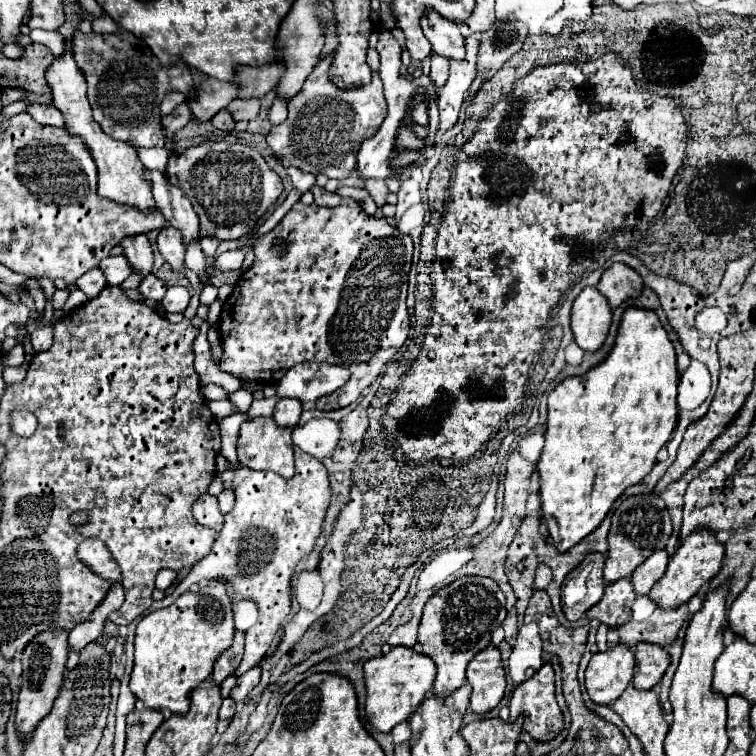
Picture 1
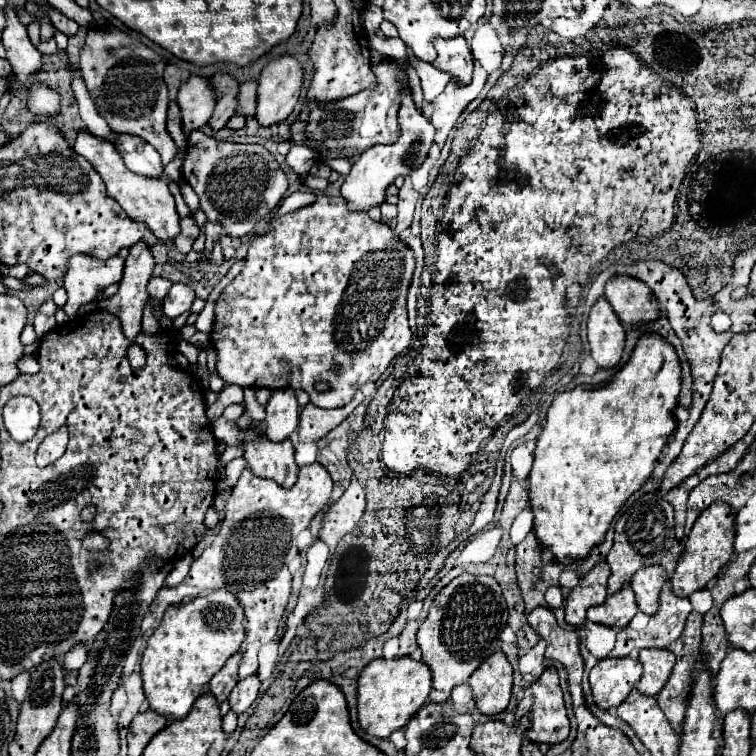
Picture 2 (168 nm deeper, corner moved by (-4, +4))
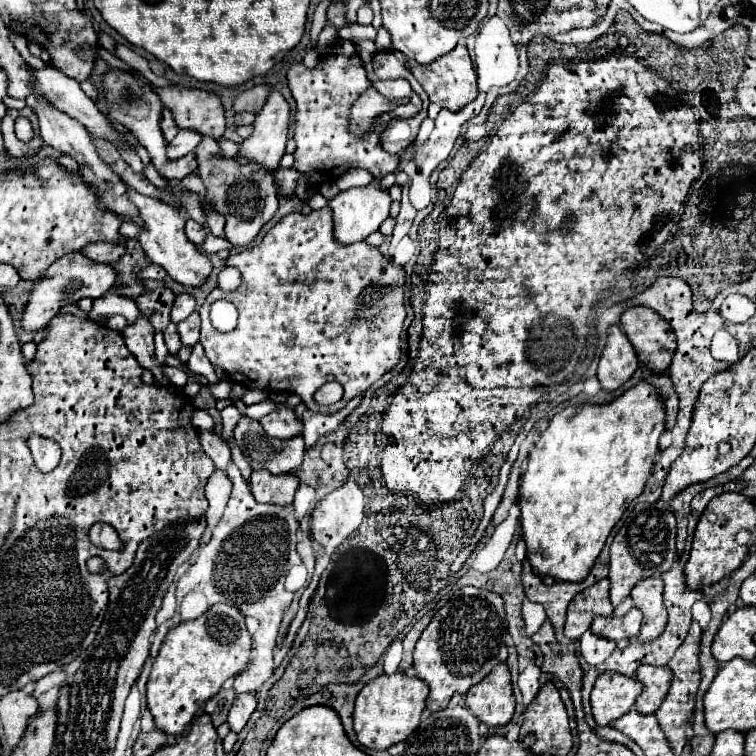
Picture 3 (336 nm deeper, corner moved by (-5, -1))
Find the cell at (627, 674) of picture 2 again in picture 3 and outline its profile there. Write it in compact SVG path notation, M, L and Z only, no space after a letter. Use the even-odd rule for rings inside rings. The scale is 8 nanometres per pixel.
M621 673L599 675L591 691L591 707L597 725L611 725L625 715L641 691L643 685L635 677L625 677Z

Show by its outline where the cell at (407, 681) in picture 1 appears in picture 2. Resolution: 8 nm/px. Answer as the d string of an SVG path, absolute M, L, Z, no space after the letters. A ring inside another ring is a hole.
M410 656L394 658L394 660L384 660L384 658L374 660L372 664L368 664L368 668L364 668L364 672L360 674L360 680L358 680L358 722L360 722L360 728L376 738L388 738L394 730L404 728L410 722L410 718L428 700L430 684L432 684L432 672L428 670L428 666L424 662L416 662Z

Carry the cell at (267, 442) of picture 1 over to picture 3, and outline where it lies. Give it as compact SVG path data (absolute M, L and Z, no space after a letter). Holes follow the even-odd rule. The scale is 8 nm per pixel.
M253 471L249 479L253 497L259 503L277 503L277 505L289 505L293 503L293 495L299 487L299 477L295 473L285 473L281 477L273 477L273 473Z

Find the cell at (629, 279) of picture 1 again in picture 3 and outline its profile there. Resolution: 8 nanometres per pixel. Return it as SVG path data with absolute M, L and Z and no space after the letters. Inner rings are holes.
M643 305L629 307L621 313L621 329L633 343L639 359L653 371L665 371L669 367L677 343L669 323L659 313Z

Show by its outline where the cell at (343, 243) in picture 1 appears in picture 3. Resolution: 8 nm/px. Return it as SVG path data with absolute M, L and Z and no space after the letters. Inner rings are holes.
M329 207L315 209L309 215L285 215L259 243L227 259L227 265L241 271L243 281L239 289L223 293L215 287L199 307L205 355L213 365L223 367L231 381L241 383L247 389L295 393L307 409L317 413L341 411L355 395L363 395L379 377L391 371L401 357L401 329L407 317L403 301L405 289L403 285L381 285L381 281L385 281L383 271L387 263L389 259L381 249L367 241L357 241L357 245L341 245L339 241L333 241L333 217L329 217ZM215 299L227 299L239 311L239 323L231 333L219 333L209 321L209 305ZM327 381L341 383L345 393L339 403L323 407L313 401L313 393Z

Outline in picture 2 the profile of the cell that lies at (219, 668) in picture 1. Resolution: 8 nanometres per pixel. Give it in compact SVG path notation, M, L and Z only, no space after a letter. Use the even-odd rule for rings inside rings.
M242 652L234 654L234 656L224 664L224 668L210 680L210 692L212 692L212 696L218 700L218 704L222 704L222 702L230 696L232 688L234 688L236 682L238 682L238 662L240 662L240 658L242 658Z

